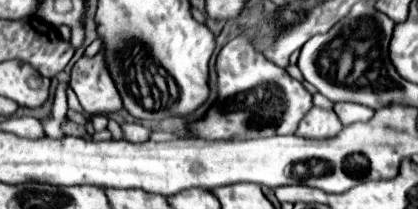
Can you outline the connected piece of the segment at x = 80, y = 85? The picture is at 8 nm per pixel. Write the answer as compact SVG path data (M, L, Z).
M102 50L96 56L82 56L72 72L80 72L80 80L74 78L70 82L72 90L76 90L82 110L86 114L108 114L118 112L122 108L122 98L106 70L106 56Z

